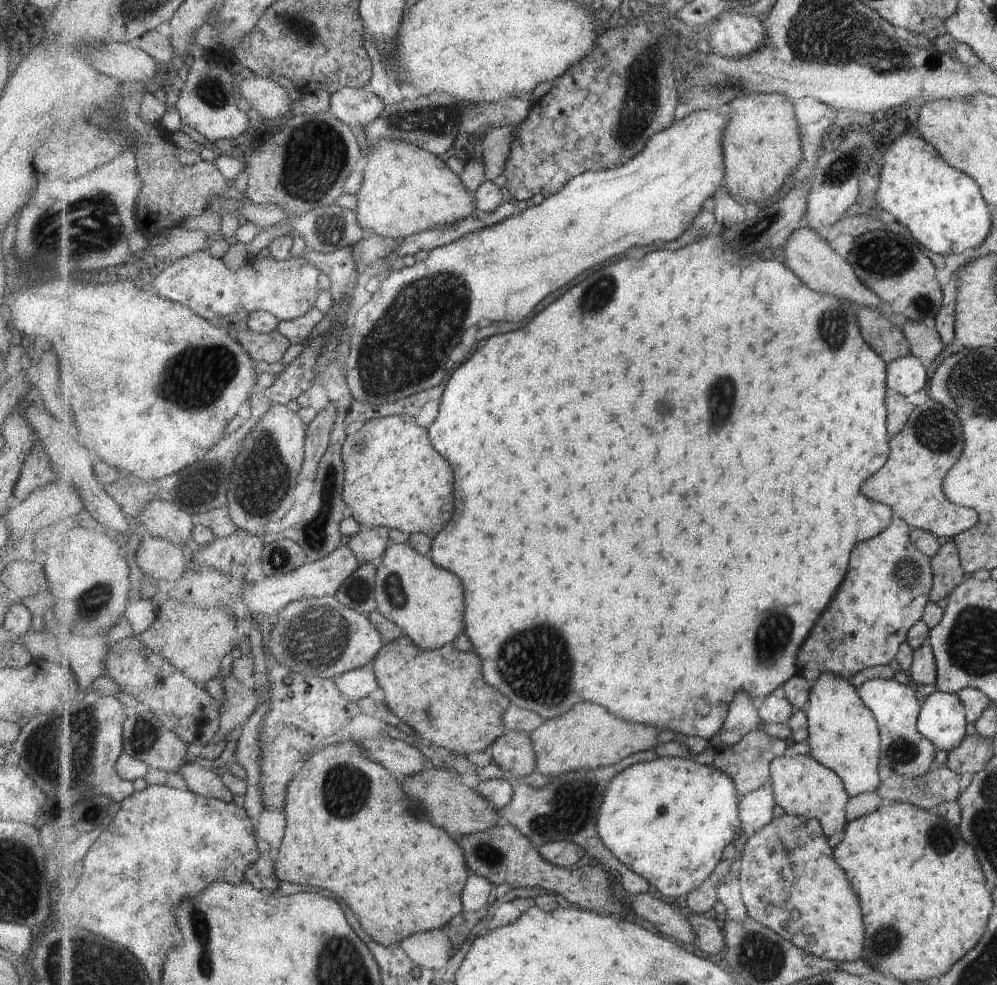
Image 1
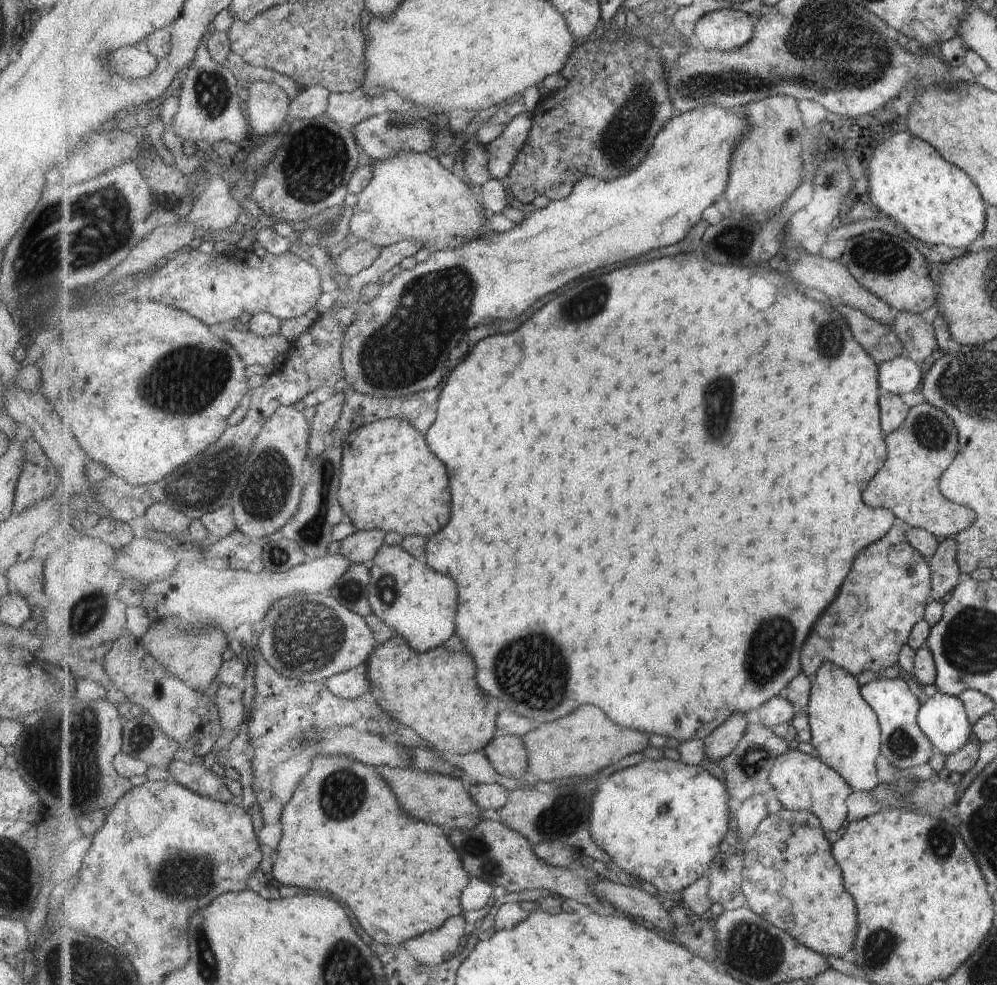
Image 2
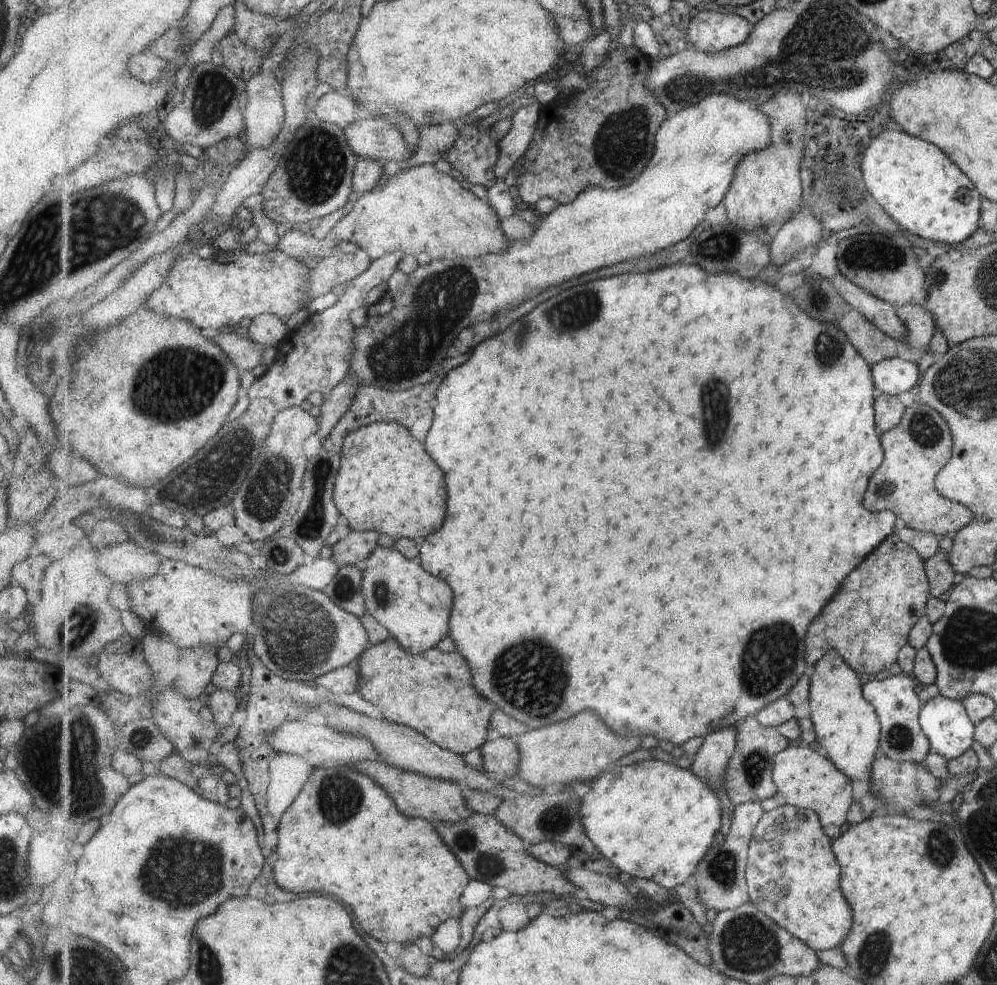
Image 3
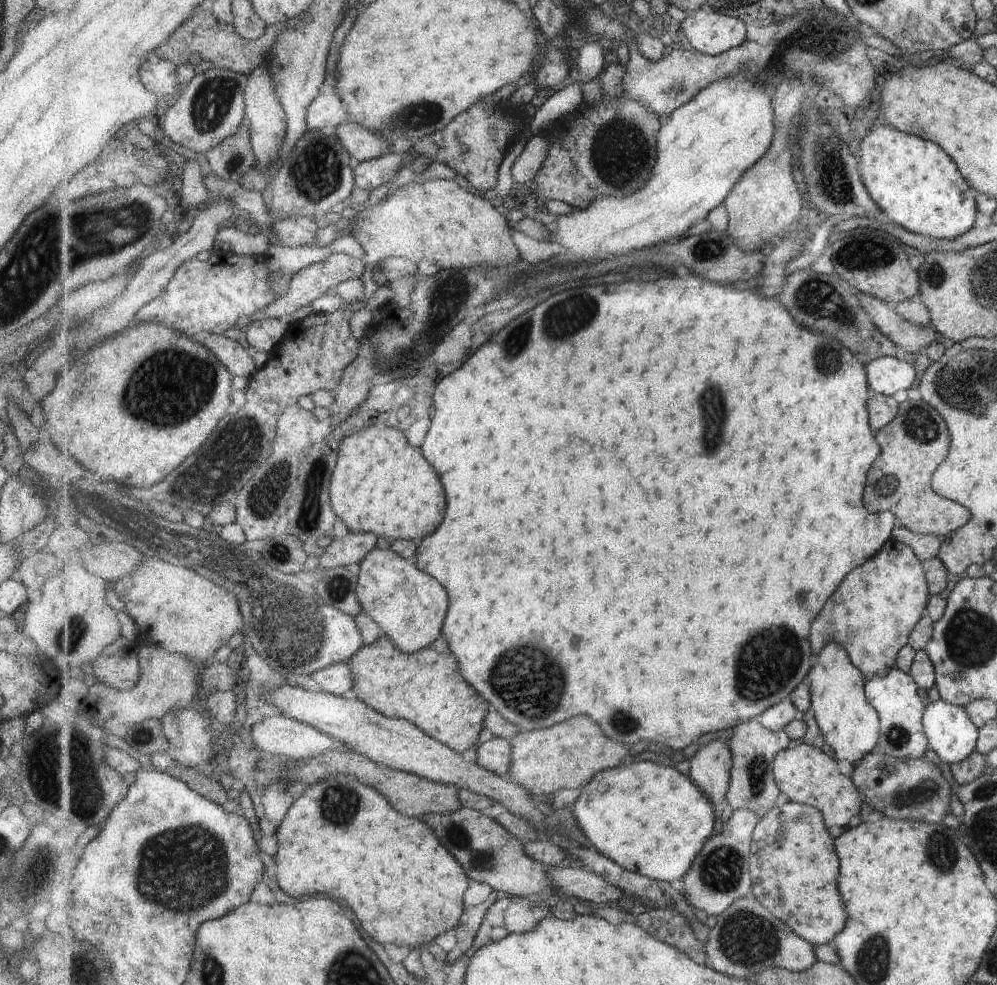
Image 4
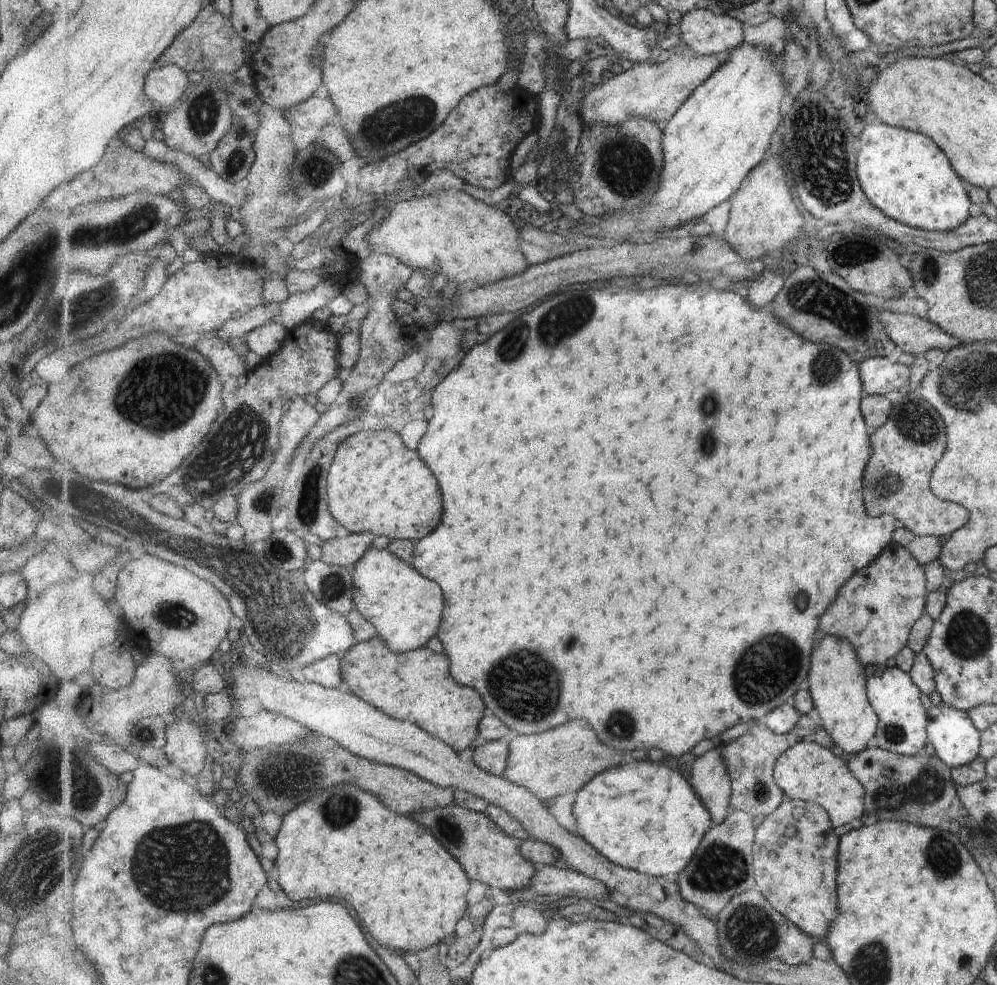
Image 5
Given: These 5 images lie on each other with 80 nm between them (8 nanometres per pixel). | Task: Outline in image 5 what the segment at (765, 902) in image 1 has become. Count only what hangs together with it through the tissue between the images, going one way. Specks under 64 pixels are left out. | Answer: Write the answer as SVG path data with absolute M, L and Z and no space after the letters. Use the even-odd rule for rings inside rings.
M791 798L773 814L764 818L756 829L754 873L758 888L771 898L771 904L811 936L826 938L830 924L838 917L838 864L841 836L833 834L830 814L818 804Z

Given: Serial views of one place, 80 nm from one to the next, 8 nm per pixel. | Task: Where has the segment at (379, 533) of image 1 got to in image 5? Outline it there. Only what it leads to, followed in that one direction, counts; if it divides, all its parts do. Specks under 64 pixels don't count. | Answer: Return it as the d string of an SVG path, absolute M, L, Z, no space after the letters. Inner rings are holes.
M349 533L346 537L329 539L322 543L321 560L330 565L352 568L372 548L373 540L373 533Z

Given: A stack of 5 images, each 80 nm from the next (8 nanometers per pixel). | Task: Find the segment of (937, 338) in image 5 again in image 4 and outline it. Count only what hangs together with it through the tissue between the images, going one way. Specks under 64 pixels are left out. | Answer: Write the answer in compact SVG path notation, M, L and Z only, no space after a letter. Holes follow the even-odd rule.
M859 298L861 308L877 330L894 345L907 353L918 354L933 341L946 344L946 340L930 326L916 325L904 319L890 304L881 299Z

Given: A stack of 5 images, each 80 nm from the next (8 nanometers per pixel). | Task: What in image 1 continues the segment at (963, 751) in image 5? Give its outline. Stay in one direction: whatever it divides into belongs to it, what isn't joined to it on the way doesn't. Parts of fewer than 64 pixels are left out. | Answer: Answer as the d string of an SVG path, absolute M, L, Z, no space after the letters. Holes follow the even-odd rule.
M934 691L921 699L916 729L937 750L953 750L965 734L964 710L956 693Z

